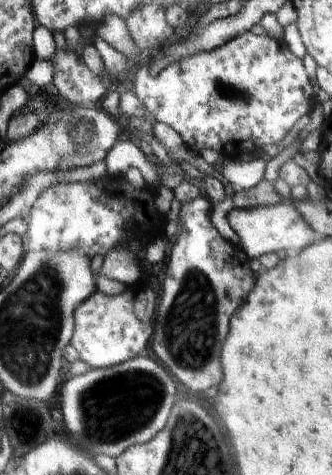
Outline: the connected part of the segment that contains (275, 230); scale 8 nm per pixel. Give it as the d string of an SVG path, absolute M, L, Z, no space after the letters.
M295 202L259 205L251 209L233 208L227 215L227 221L238 236L240 246L251 260L267 253L279 253L279 251L287 251L289 254L296 255L311 244L311 239L313 239L313 231L299 217Z

